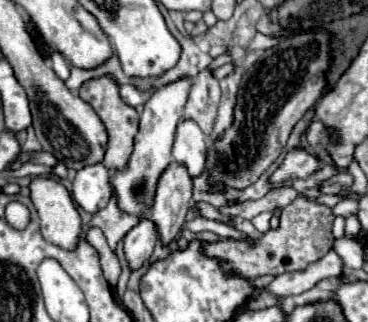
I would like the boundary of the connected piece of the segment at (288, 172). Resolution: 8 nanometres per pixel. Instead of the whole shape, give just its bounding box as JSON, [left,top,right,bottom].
[272,148,320,182]

